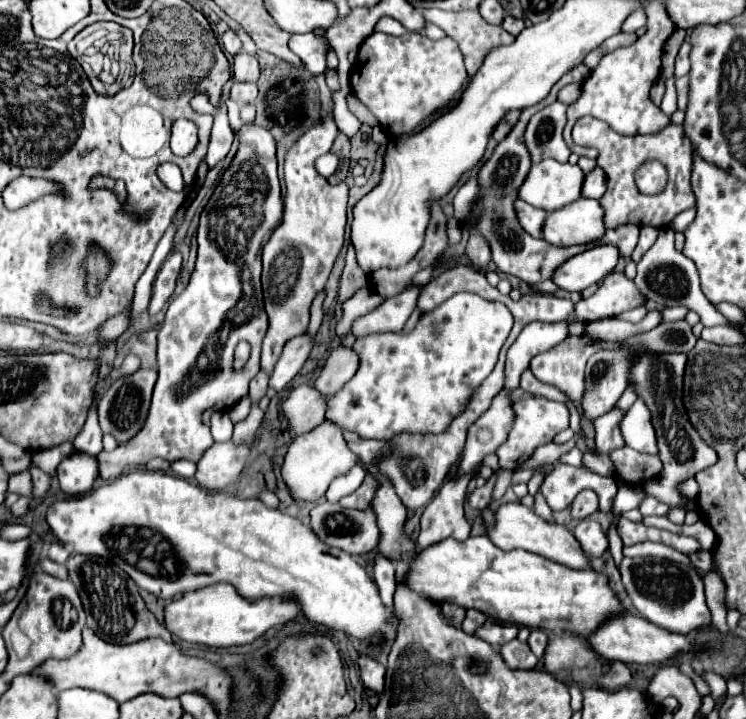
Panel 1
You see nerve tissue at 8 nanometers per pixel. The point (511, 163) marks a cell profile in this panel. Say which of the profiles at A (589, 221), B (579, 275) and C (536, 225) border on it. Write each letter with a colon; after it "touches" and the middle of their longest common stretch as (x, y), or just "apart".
A: touches (561, 246)
B: touches (566, 261)
C: touches (523, 226)

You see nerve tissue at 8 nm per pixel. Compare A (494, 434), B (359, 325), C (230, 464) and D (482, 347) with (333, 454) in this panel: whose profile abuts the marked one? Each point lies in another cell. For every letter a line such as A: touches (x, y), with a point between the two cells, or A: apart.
A: apart
B: apart
C: apart
D: touches (334, 422)

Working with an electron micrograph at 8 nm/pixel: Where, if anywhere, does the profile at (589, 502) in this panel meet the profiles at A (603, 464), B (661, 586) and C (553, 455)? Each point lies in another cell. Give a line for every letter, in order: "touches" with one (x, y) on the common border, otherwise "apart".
A: apart
B: apart
C: apart

